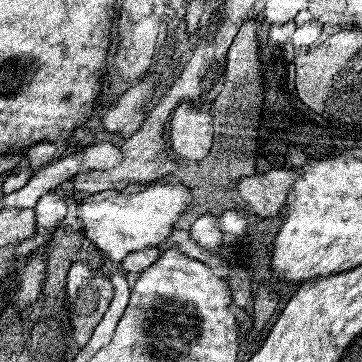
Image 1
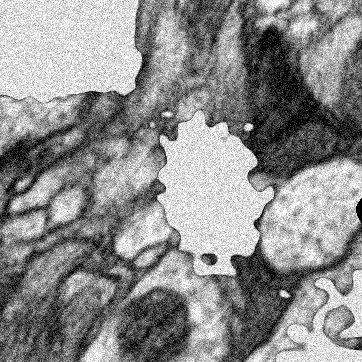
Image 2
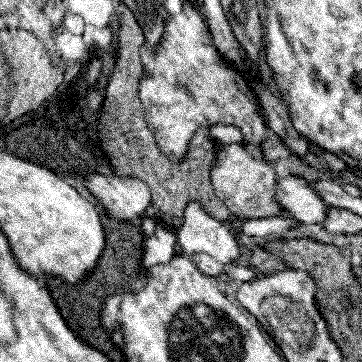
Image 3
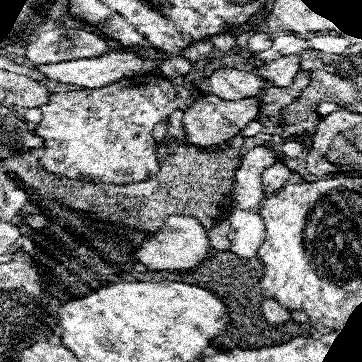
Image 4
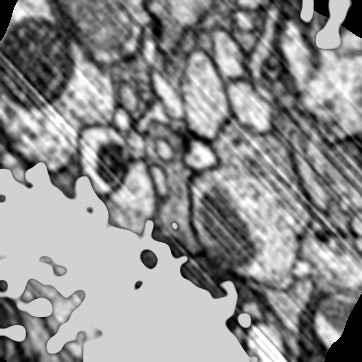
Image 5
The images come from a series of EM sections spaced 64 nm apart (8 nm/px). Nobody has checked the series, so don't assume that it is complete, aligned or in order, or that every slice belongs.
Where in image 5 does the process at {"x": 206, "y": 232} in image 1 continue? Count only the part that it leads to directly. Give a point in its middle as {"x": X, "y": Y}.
{"x": 103, "y": 154}

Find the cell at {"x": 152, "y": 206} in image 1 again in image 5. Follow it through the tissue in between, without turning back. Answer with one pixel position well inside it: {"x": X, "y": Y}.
{"x": 122, "y": 120}

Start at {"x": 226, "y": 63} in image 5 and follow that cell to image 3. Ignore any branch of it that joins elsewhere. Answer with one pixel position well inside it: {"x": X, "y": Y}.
{"x": 342, "y": 221}

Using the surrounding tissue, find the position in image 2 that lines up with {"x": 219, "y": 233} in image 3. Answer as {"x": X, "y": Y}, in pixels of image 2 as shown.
{"x": 131, "y": 232}

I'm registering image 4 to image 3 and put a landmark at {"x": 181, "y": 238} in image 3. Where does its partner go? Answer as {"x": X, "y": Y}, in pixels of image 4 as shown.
{"x": 243, "y": 200}

